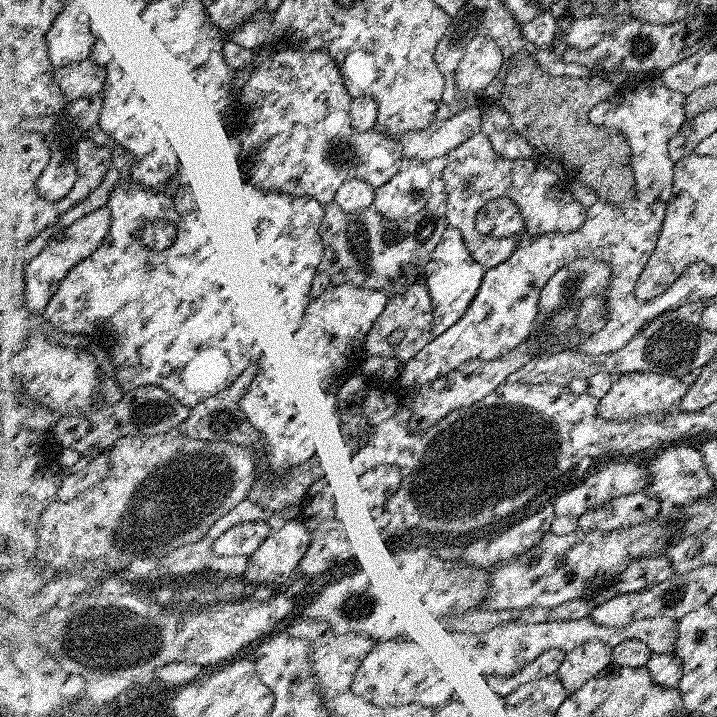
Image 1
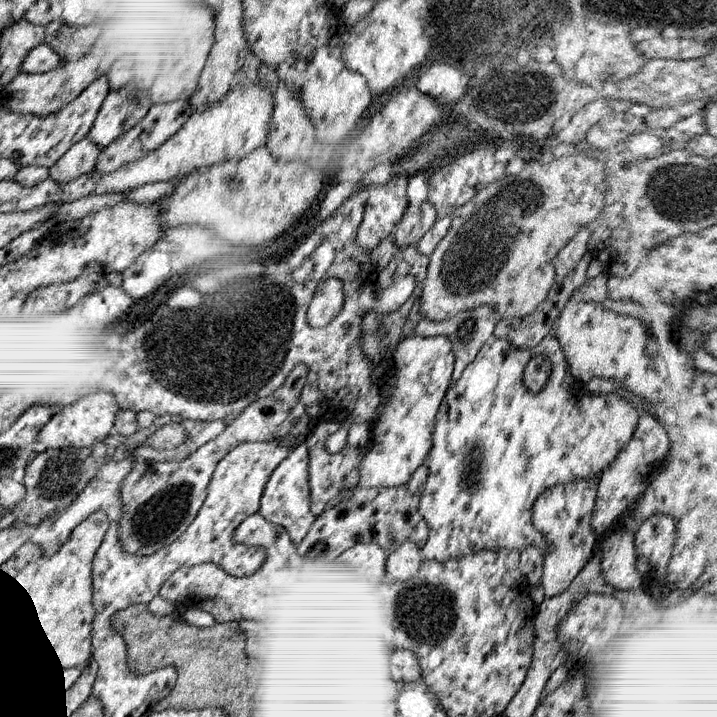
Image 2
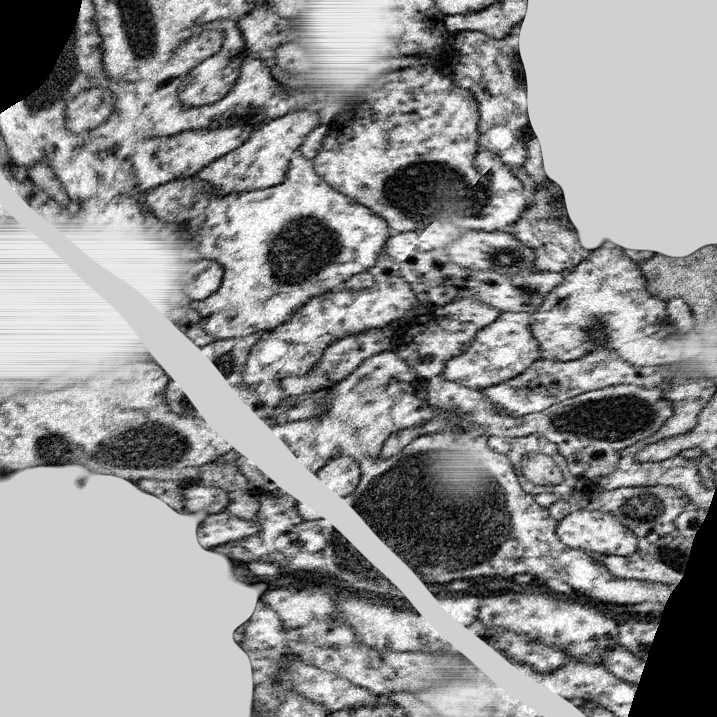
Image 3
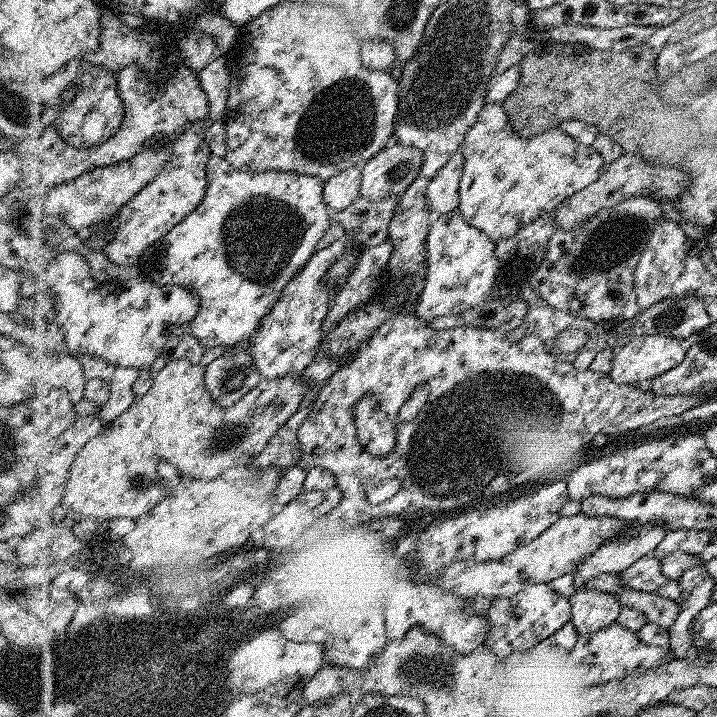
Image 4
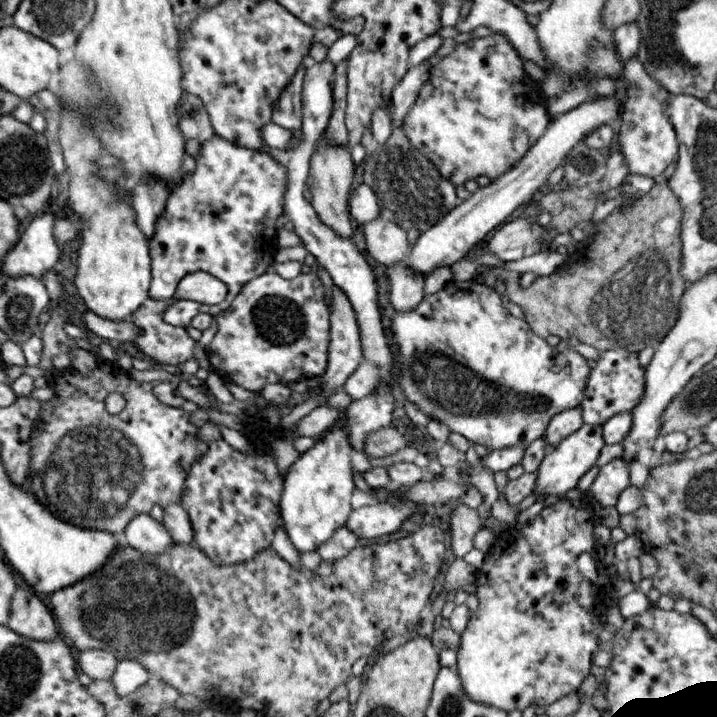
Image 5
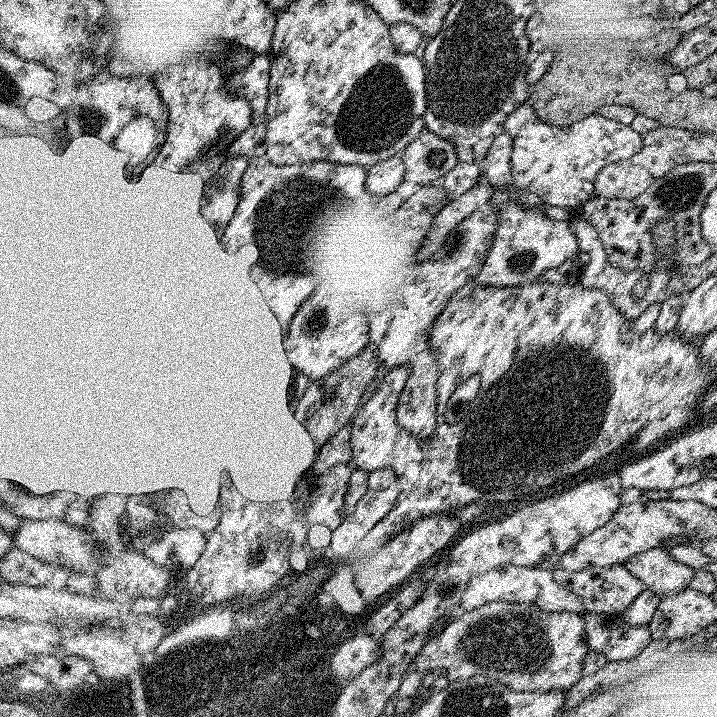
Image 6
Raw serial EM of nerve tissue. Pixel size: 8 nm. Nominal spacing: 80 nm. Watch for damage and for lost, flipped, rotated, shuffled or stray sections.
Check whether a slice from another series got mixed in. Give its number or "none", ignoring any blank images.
5

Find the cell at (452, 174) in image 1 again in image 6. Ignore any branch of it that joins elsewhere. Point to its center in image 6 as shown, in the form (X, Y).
(556, 160)

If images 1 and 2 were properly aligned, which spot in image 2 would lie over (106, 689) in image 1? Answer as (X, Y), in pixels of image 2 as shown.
(505, 48)

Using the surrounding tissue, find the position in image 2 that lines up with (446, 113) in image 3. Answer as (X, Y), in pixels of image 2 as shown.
(465, 694)

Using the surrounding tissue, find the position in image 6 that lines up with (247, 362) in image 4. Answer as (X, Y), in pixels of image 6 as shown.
(296, 365)

